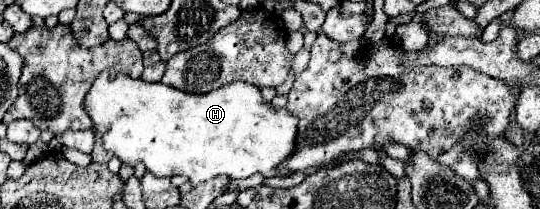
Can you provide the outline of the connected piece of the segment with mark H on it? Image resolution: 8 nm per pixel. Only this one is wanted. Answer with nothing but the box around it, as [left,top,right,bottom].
[83,71,297,185]

